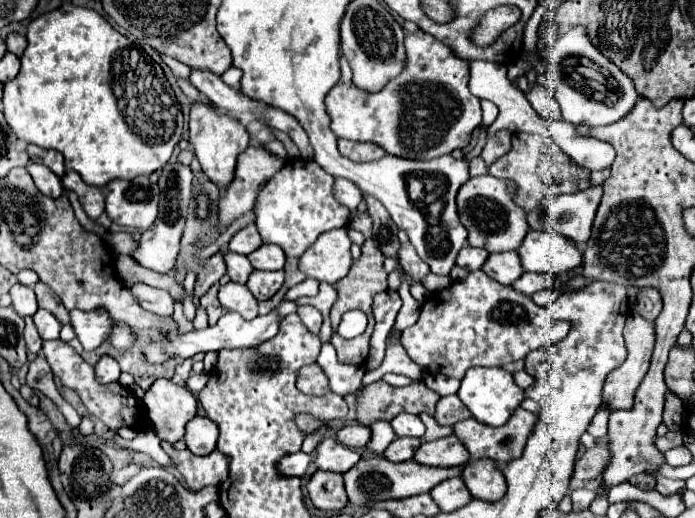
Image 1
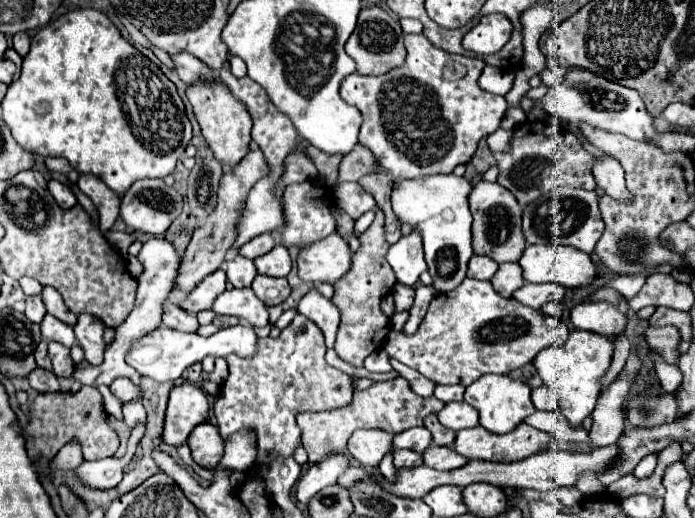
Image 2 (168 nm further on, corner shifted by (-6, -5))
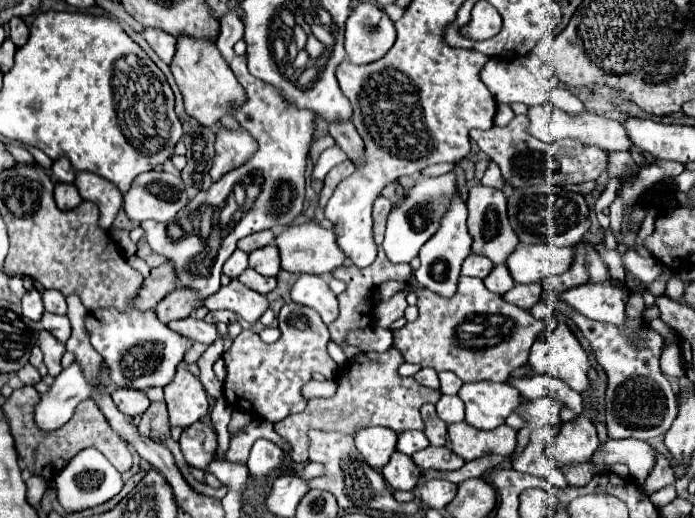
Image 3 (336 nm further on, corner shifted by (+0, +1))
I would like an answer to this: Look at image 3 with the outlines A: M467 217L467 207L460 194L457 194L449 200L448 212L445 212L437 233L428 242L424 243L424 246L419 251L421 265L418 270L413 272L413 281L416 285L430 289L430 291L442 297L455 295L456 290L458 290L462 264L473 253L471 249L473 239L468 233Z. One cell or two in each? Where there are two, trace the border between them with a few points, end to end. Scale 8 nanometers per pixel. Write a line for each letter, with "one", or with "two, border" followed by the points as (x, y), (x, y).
A: one

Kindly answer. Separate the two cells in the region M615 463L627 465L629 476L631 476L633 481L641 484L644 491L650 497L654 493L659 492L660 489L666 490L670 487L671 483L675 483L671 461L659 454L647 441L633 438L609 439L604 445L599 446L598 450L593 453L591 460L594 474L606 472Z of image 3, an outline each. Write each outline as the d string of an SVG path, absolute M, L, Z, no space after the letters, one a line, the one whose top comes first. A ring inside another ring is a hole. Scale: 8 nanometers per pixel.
M626 438L626 439L609 439L604 445L599 446L598 450L593 453L591 465L593 467L593 473L606 472L611 465L620 463L628 466L629 476L632 480L642 484L644 480L648 478L654 465L657 461L658 451L647 441Z
M658 454L654 469L652 469L648 478L641 484L644 491L652 497L660 489L666 490L671 483L674 484L675 477L673 474L671 461L661 454Z

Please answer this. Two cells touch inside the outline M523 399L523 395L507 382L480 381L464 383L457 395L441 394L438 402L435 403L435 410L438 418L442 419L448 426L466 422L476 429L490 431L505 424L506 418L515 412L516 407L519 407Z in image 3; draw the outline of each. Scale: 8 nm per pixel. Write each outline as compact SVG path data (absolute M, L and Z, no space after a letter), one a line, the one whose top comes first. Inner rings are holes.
M491 381L464 383L457 395L465 405L464 422L484 431L505 424L524 399L507 382Z
M441 394L438 402L435 403L435 410L438 418L447 423L448 426L464 422L465 405L458 395Z

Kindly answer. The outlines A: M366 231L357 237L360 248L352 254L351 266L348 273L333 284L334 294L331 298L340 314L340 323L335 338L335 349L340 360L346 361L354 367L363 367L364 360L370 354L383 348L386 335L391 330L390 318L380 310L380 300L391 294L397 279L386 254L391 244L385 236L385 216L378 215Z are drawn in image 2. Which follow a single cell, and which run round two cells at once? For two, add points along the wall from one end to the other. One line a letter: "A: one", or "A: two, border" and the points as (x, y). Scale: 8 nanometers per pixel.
A: one

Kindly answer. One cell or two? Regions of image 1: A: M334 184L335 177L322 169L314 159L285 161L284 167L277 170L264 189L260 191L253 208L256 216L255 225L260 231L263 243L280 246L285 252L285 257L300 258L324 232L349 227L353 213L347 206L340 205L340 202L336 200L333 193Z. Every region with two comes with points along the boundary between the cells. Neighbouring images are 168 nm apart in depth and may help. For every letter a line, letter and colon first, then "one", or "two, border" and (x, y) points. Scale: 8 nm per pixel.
A: one

